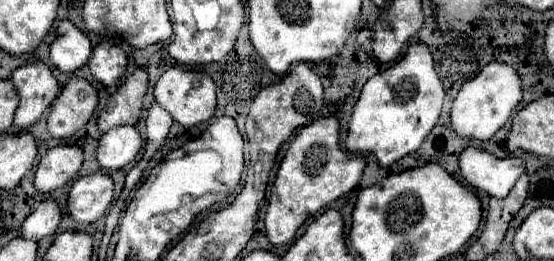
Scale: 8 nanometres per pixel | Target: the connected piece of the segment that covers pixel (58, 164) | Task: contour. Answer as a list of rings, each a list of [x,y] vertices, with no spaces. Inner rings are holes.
[[[60,144],[52,150],[48,150],[38,168],[36,168],[36,188],[42,192],[52,192],[56,188],[62,188],[66,182],[74,180],[80,166],[82,166],[84,154],[78,144]]]

